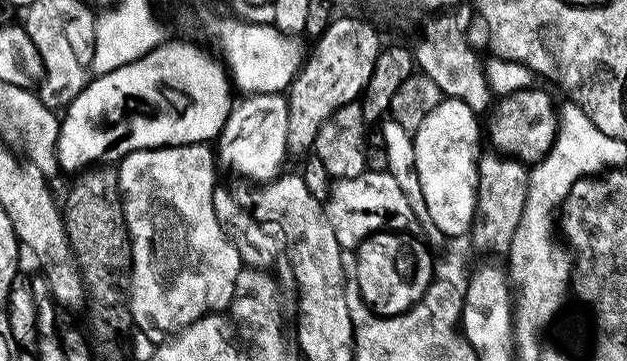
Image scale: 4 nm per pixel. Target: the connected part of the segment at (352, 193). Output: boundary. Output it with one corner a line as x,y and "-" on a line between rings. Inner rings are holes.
366,169
361,176
332,181
325,209
333,228
333,236
337,236
337,244
347,252
354,251
368,236
377,234
380,230
411,232
417,225
409,200
405,192
401,192
401,184
397,184
395,177
387,171

